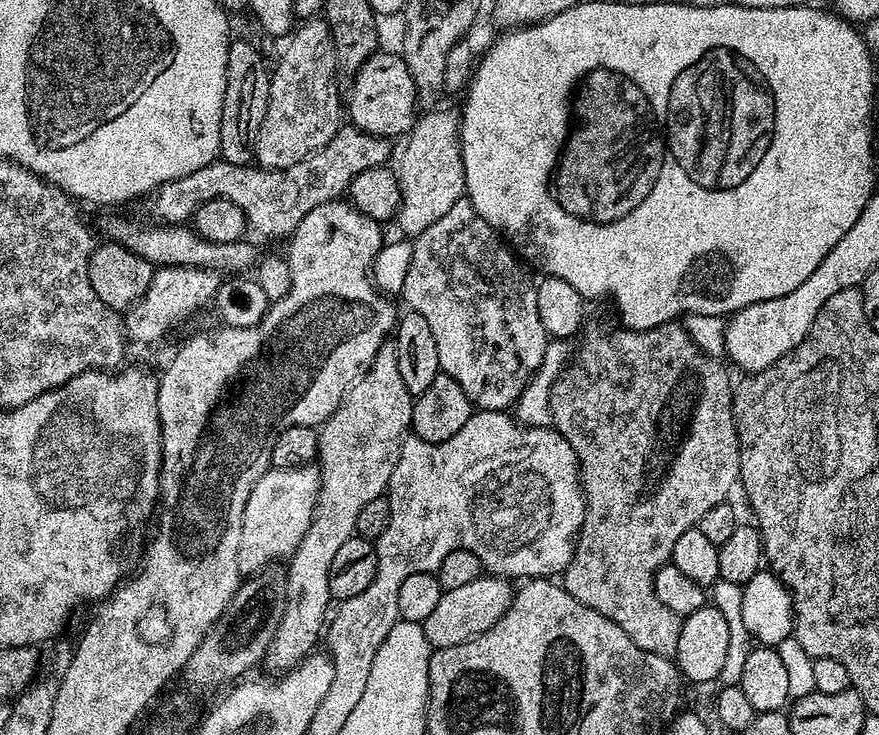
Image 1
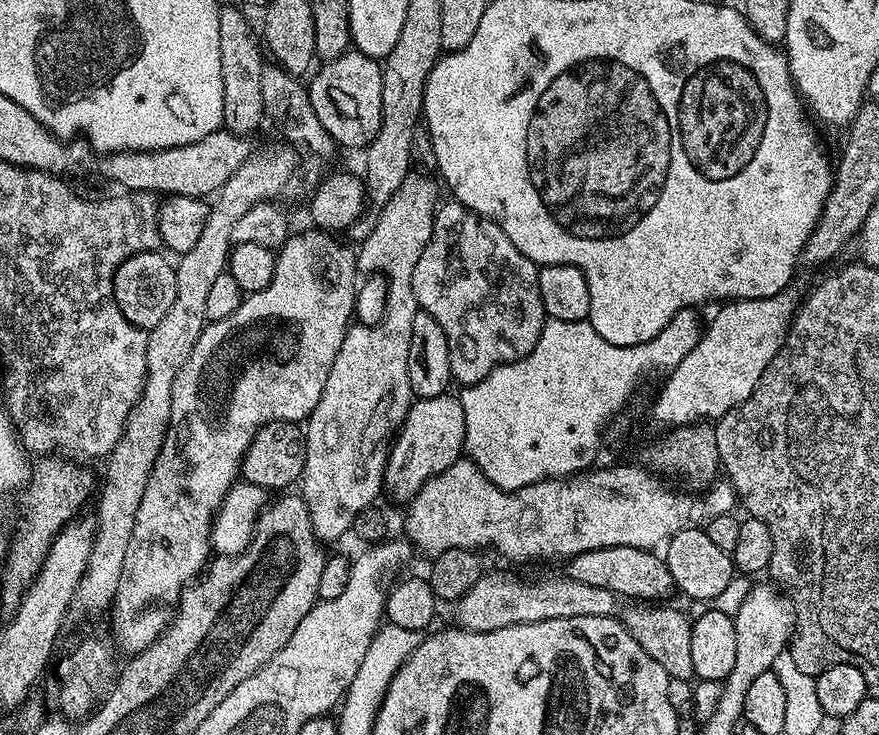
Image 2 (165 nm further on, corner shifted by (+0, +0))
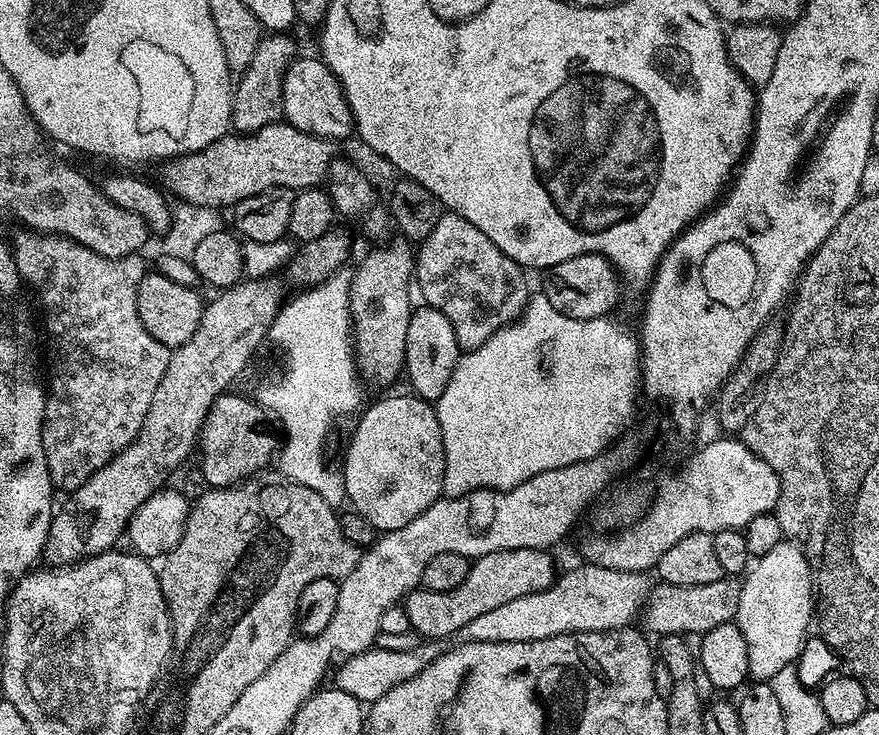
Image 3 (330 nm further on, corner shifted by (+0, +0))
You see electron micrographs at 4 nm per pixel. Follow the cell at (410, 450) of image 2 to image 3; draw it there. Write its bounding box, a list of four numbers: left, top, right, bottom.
[344,394,444,534]

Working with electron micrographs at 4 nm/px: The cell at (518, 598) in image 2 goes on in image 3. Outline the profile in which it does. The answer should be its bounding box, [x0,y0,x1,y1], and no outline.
[642,578,741,637]

